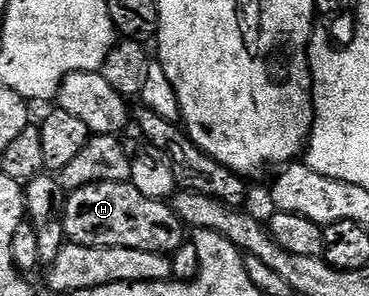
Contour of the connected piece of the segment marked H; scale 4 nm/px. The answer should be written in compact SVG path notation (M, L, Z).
M97 183L84 189L76 189L66 196L62 208L62 224L69 242L85 247L119 247L120 249L144 249L144 253L160 253L171 256L182 243L187 242L188 231L181 219L174 214L169 202L144 197L140 189L129 183Z

